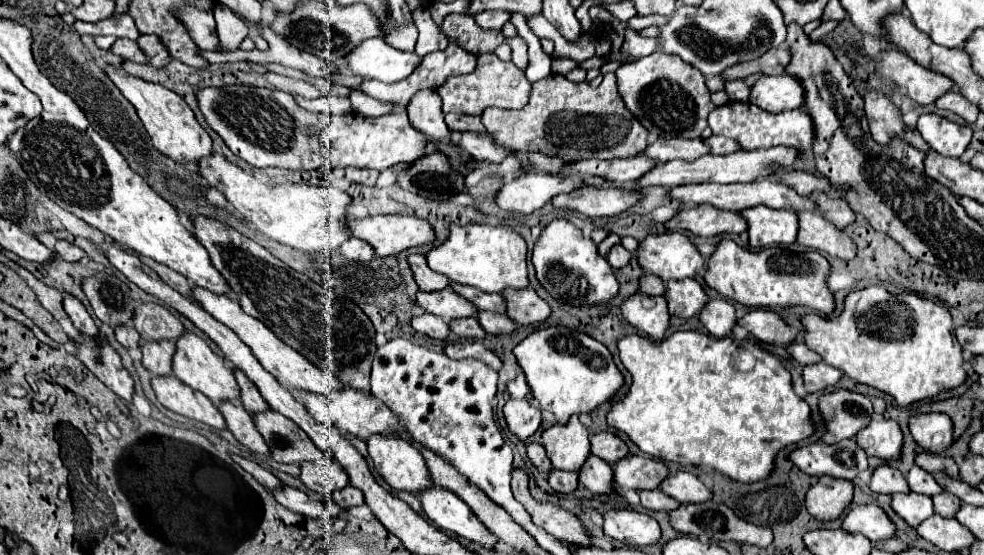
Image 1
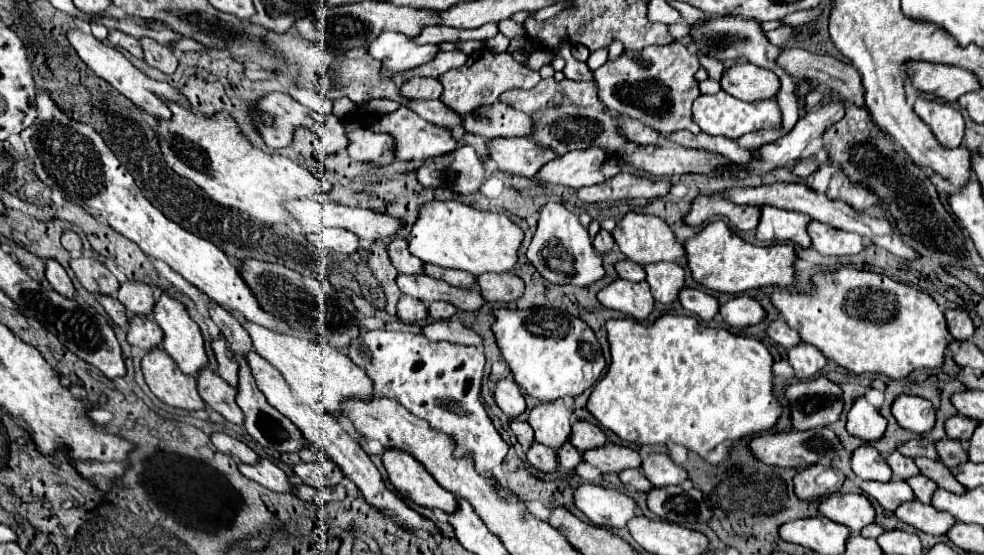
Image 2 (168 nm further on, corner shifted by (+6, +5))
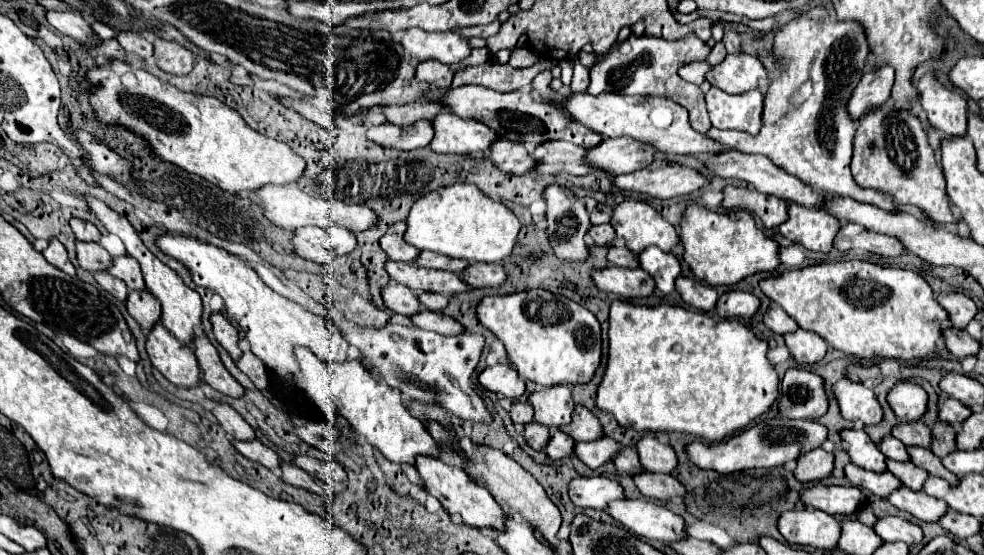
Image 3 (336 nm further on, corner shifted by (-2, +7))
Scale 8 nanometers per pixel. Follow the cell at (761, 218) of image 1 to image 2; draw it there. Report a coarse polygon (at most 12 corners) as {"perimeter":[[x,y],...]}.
{"perimeter":[[760,206],[756,238],[810,246],[812,218],[774,206]]}

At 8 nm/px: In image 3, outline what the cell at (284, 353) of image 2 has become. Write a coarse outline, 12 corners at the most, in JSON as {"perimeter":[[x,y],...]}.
{"perimeter":[[296,348],[308,392],[388,460],[440,456],[400,394],[360,360]]}

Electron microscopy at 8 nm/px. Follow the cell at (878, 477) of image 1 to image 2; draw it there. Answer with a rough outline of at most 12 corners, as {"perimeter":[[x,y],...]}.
{"perimeter":[[872,446],[852,454],[852,470],[860,480],[888,482],[890,466]]}

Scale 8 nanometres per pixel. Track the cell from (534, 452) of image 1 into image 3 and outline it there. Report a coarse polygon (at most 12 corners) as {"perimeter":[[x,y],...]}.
{"perimeter":[[514,400],[512,422],[530,424],[534,410],[528,402]]}

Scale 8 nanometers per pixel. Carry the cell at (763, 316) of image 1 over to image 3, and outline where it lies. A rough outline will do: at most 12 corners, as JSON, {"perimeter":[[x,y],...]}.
{"perimeter":[[726,290],[716,304],[720,318],[750,318],[760,300]]}

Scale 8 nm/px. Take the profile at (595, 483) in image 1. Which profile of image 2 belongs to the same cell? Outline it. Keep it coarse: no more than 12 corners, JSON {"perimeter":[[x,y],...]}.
{"perimeter":[[566,442],[558,454],[560,466],[572,472],[584,462],[582,452]]}

